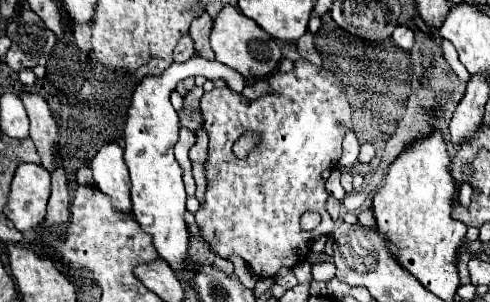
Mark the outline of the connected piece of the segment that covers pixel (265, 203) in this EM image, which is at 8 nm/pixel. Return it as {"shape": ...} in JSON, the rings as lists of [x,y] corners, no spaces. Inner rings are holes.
{"shape":[[[299,58],[291,72],[273,74],[269,84],[273,92],[255,102],[249,102],[241,94],[225,88],[213,88],[211,92],[203,94],[201,112],[205,118],[205,130],[209,134],[209,156],[205,162],[209,186],[205,204],[201,204],[199,212],[195,214],[201,234],[211,244],[211,250],[221,258],[227,258],[229,254],[241,256],[259,278],[275,276],[279,268],[293,268],[295,264],[303,262],[309,252],[309,240],[333,230],[335,222],[325,212],[329,194],[325,190],[321,172],[333,168],[335,160],[339,162],[345,130],[351,128],[351,108],[345,98],[345,88],[341,80],[327,68]],[[245,132],[255,132],[259,136],[259,144],[247,154],[247,158],[239,160],[233,156],[231,148],[233,142]],[[305,212],[321,214],[321,224],[315,230],[301,230],[299,220]]]}

